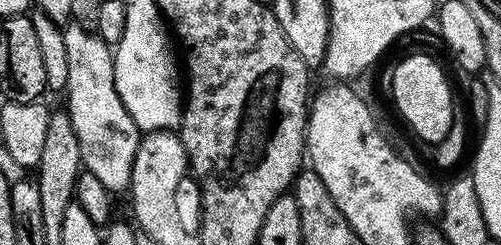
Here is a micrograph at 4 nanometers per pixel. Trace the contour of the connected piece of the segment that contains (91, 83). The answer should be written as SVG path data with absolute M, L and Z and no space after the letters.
M76 22L64 25L69 63L69 105L67 111L79 138L84 171L95 174L111 194L124 193L131 182L131 170L142 133L123 106L115 86L114 49L103 43L96 31Z

